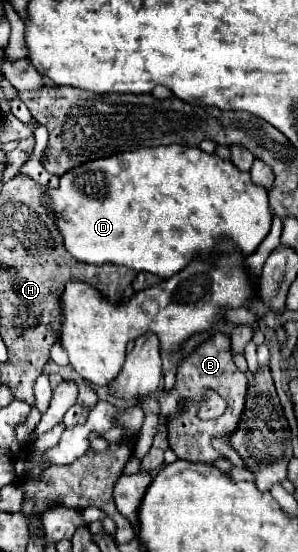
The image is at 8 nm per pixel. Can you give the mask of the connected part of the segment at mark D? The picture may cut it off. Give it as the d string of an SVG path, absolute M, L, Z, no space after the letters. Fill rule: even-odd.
M169 144L169 146L155 146L155 148L139 148L139 150L131 150L131 152L123 152L123 154L115 154L109 158L99 158L93 162L85 162L85 166L73 168L67 174L61 176L59 180L59 188L51 190L47 188L47 196L45 196L45 206L57 216L57 226L65 238L65 248L81 262L85 264L117 264L117 266L127 266L135 272L151 272L159 278L171 278L173 274L181 272L193 258L203 260L203 262L211 262L211 258L215 258L213 252L217 252L217 242L223 238L229 238L243 256L253 254L259 244L265 240L265 236L271 230L271 220L273 220L273 212L269 208L269 200L267 200L267 188L253 184L251 182L251 174L249 172L241 172L237 170L231 162L221 160L215 154L205 154L199 148L191 148L191 146L181 146L181 144Z

